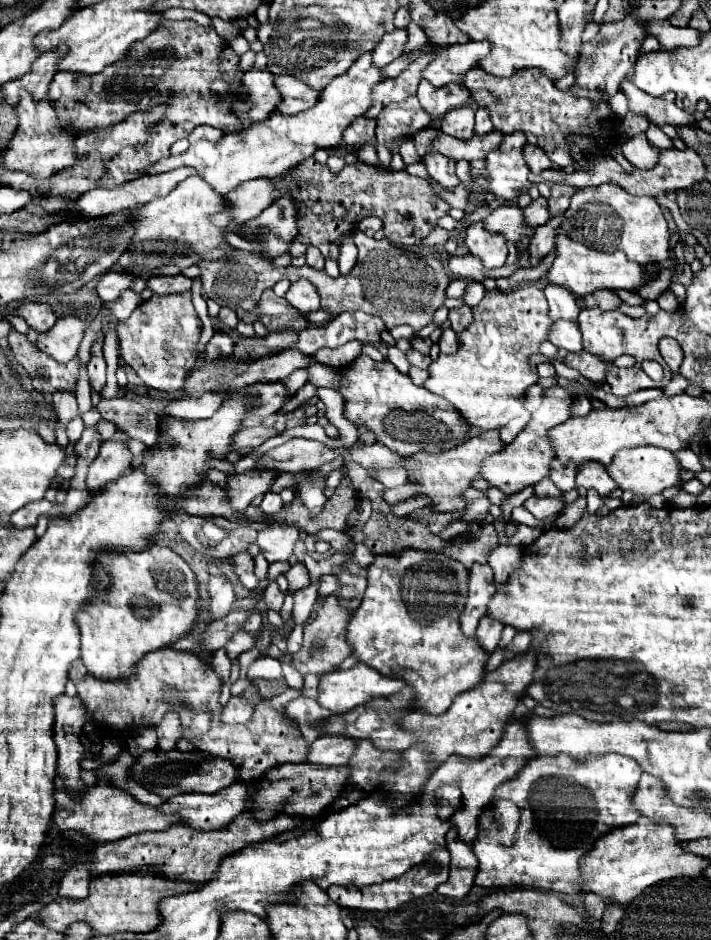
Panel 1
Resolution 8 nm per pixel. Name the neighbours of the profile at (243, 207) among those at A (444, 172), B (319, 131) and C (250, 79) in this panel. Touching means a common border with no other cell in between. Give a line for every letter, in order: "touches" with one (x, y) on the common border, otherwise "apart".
A: apart
B: touches (251, 179)
C: apart

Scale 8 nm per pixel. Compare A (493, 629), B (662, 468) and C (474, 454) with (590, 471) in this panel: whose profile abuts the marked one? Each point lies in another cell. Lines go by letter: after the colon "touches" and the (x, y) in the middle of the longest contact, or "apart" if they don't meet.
A: apart
B: touches (611, 477)
C: apart

